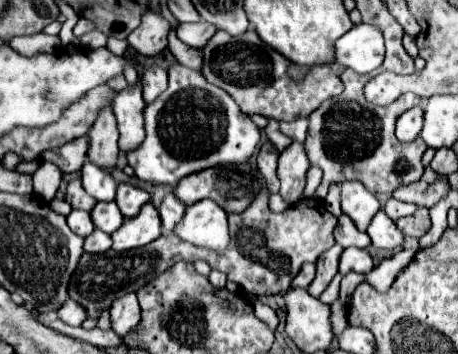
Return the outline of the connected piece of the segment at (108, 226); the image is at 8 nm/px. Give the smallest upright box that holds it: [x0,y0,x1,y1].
[90,202,124,234]

